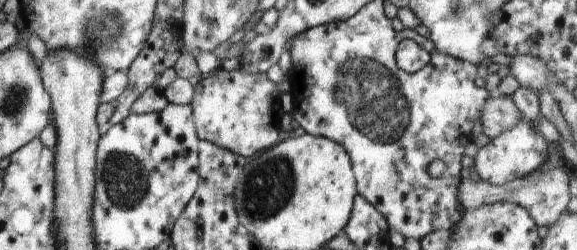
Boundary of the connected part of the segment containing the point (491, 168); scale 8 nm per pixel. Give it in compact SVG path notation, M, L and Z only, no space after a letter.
M520 86L511 95L511 98L522 117L516 122L516 125L504 130L498 137L491 139L486 146L479 148L475 156L475 169L482 182L492 185L504 185L516 178L534 174L547 161L549 153L548 142L539 130L541 110L538 93Z

